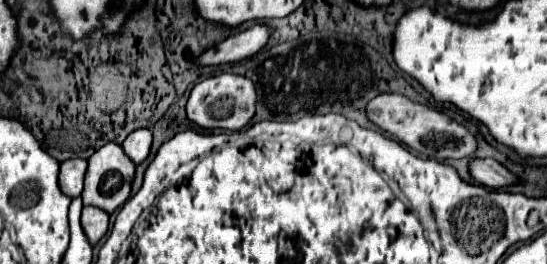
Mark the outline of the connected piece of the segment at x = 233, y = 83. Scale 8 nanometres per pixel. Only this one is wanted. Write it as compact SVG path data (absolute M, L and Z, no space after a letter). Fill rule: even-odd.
M222 73L210 79L200 81L188 99L186 105L188 119L204 129L228 129L228 131L240 131L250 123L250 119L256 113L256 89L254 83L246 77Z

